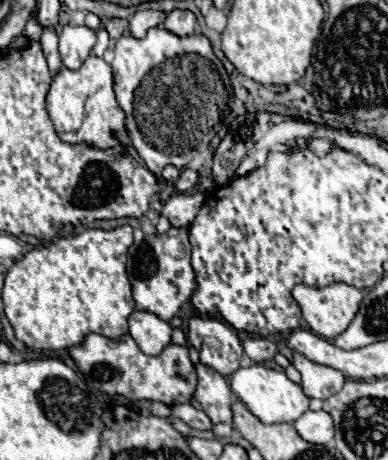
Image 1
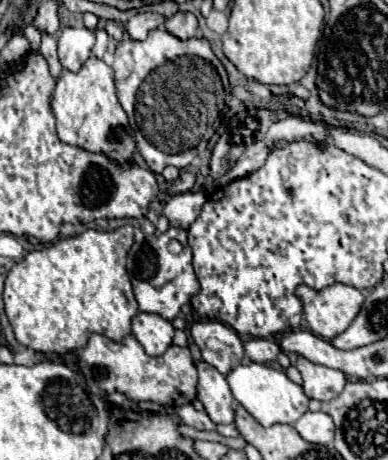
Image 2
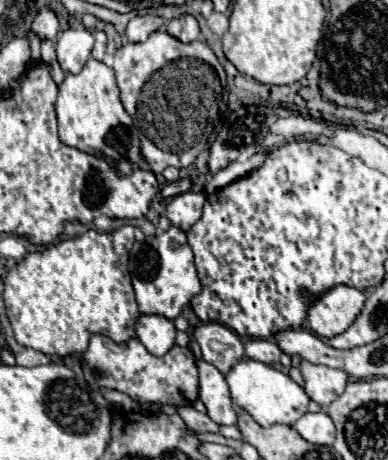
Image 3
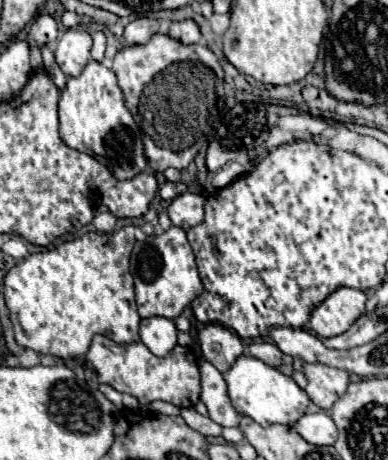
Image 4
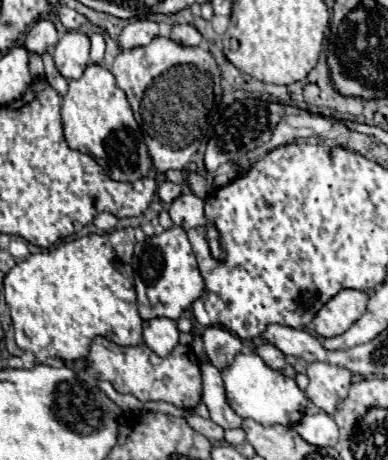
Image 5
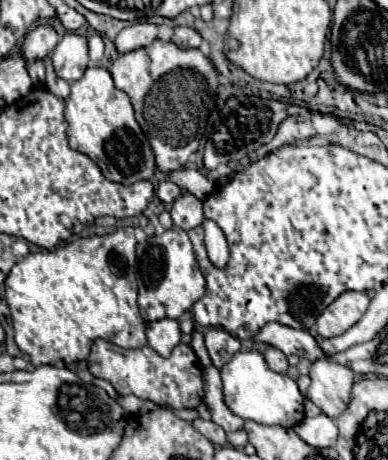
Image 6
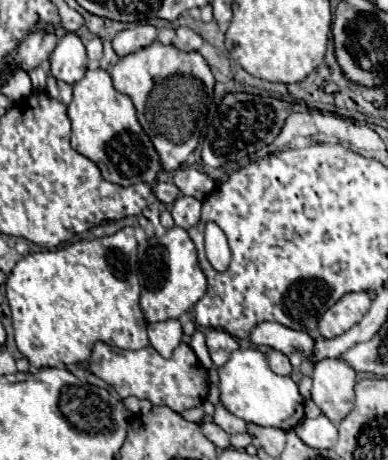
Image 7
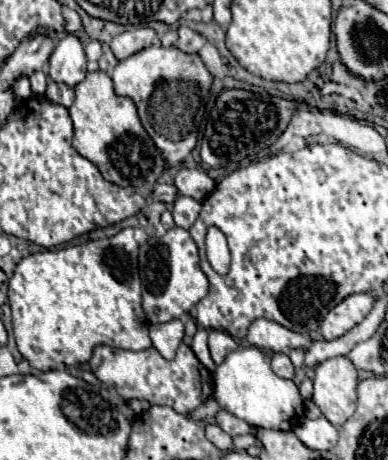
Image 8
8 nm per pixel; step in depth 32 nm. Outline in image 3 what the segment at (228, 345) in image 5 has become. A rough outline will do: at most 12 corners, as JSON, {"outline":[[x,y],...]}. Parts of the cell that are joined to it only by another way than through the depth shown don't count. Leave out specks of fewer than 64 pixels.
{"outline":[[202,324],[194,338],[202,358],[226,374],[244,356],[240,336]]}

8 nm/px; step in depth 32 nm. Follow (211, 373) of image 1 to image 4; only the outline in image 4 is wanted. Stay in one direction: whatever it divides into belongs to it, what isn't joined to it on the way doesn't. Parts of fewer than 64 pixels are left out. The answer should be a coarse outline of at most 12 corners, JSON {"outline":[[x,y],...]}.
{"outline":[[200,360],[200,400],[220,426],[238,426],[222,374]]}

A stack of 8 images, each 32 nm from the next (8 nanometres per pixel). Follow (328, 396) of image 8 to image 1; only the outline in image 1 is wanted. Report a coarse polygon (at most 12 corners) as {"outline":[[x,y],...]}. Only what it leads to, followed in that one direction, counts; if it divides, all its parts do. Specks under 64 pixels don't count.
{"outline":[[294,354],[308,398],[328,400],[344,386],[340,370]]}

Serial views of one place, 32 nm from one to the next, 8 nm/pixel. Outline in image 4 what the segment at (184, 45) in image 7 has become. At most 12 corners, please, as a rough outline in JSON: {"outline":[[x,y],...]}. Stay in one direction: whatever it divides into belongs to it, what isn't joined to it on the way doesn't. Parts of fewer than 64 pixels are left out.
{"outline":[[172,22],[170,34],[182,44],[202,40],[196,22]]}

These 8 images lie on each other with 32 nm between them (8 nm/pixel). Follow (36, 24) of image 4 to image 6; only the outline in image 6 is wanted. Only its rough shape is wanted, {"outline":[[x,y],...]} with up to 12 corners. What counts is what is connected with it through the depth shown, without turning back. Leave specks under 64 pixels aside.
{"outline":[[54,28],[26,34],[18,52],[26,64],[44,60],[58,44]]}

